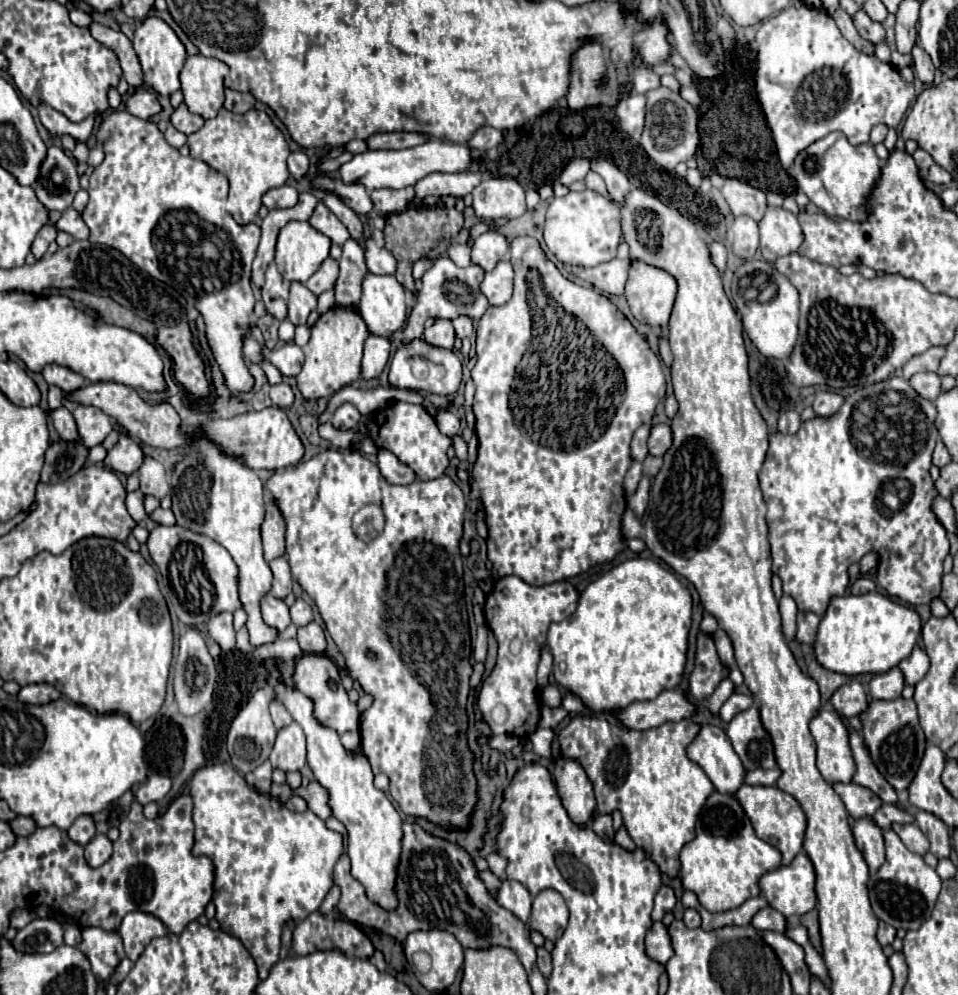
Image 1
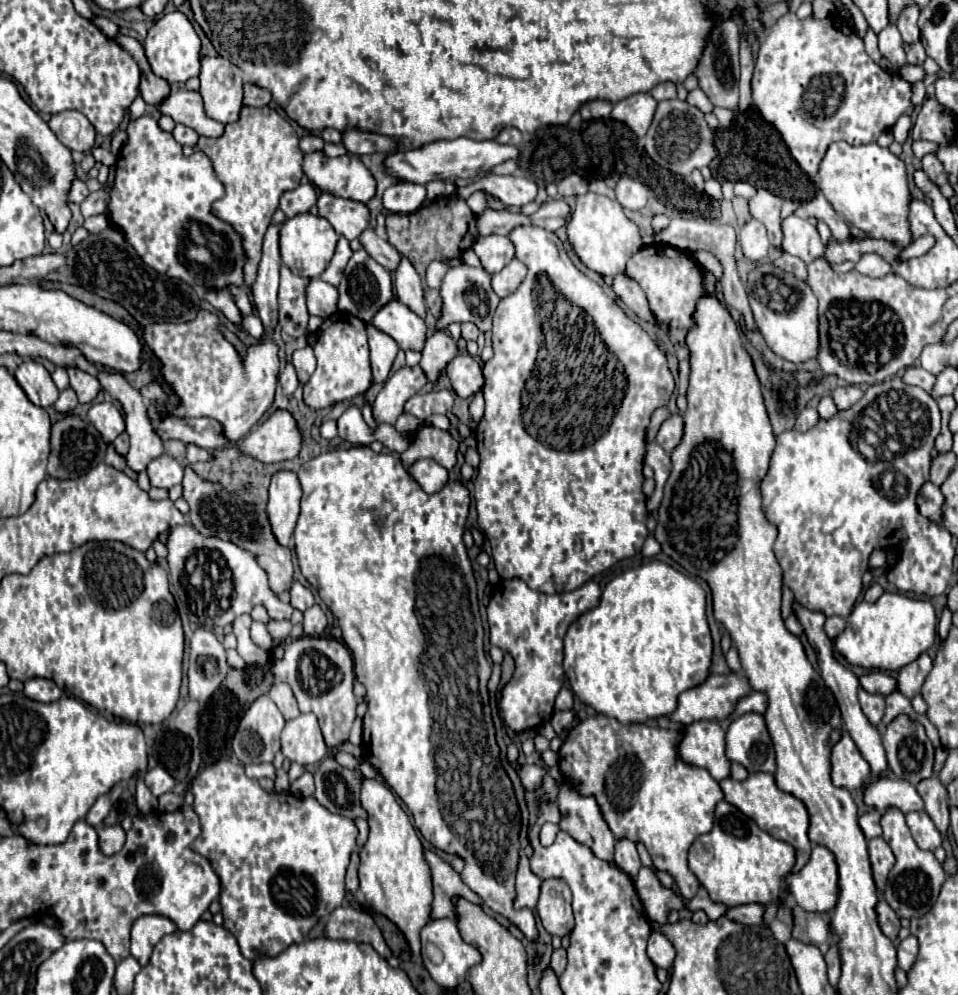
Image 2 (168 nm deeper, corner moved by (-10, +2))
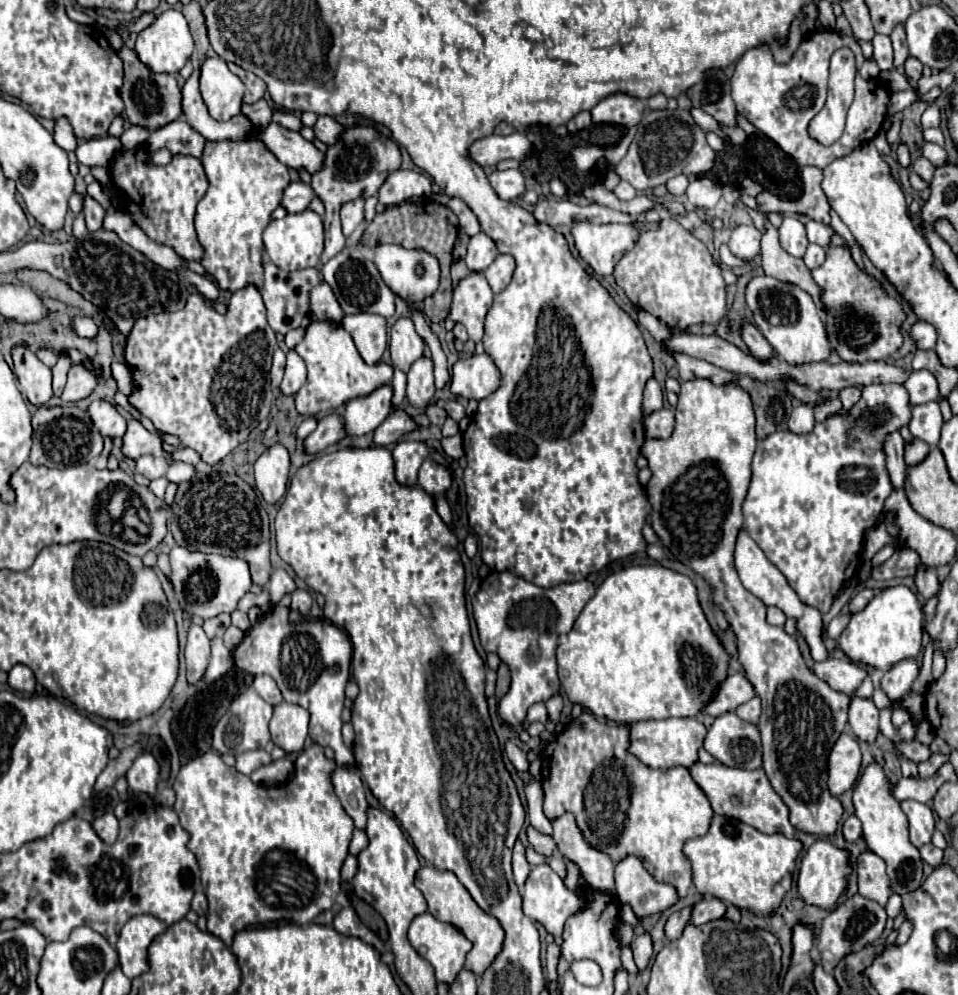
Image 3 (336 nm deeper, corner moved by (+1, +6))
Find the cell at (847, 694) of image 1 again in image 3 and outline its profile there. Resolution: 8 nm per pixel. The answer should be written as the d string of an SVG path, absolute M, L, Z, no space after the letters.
M853 697L849 707L849 725L857 739L873 743L879 735L879 711L871 699Z

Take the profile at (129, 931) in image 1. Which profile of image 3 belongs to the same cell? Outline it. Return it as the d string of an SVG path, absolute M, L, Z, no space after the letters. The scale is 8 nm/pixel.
M137 915L125 923L115 945L125 977L135 979L149 969L149 945L165 929L167 925L153 915Z

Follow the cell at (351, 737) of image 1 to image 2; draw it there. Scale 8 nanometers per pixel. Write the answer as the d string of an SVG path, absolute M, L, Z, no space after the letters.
M312 713L286 721L286 727L282 731L282 753L286 759L300 765L314 765L330 757L330 753L336 755L339 752L347 752L356 758L362 756L361 747L354 746L349 741L328 748L318 721L316 717L312 717Z

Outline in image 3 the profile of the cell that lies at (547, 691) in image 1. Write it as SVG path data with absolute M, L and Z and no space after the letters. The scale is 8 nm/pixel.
M561 695L557 697L551 697L547 703L547 715L549 715L549 721L553 723L559 723L559 715L561 715L561 709L563 709L563 701L561 701Z

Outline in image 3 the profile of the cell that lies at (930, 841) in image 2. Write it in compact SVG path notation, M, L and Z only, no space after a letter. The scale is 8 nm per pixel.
M901 801L901 809L909 817L909 841L921 847L931 841L933 835L933 811L919 801Z

